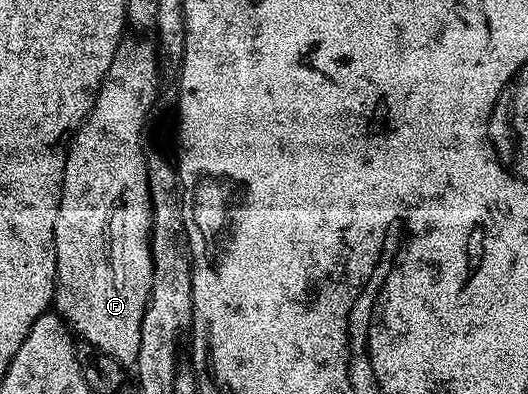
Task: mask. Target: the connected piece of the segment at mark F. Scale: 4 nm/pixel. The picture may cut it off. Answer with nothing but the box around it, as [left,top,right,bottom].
[55,38,163,366]

